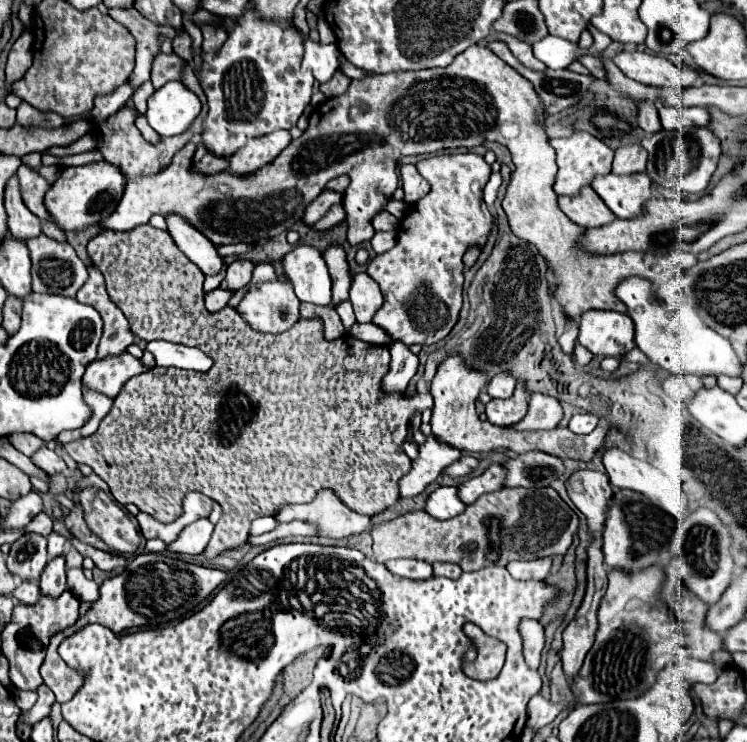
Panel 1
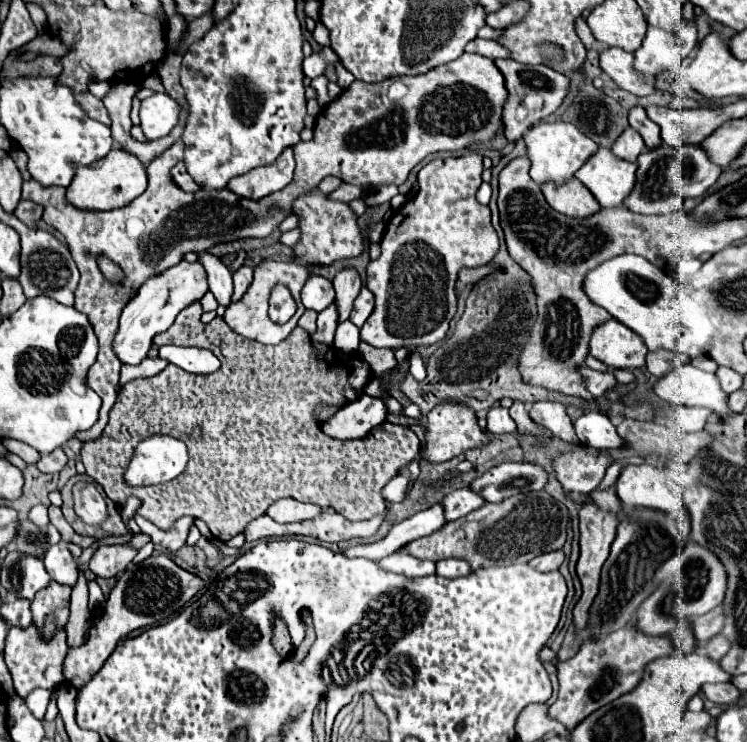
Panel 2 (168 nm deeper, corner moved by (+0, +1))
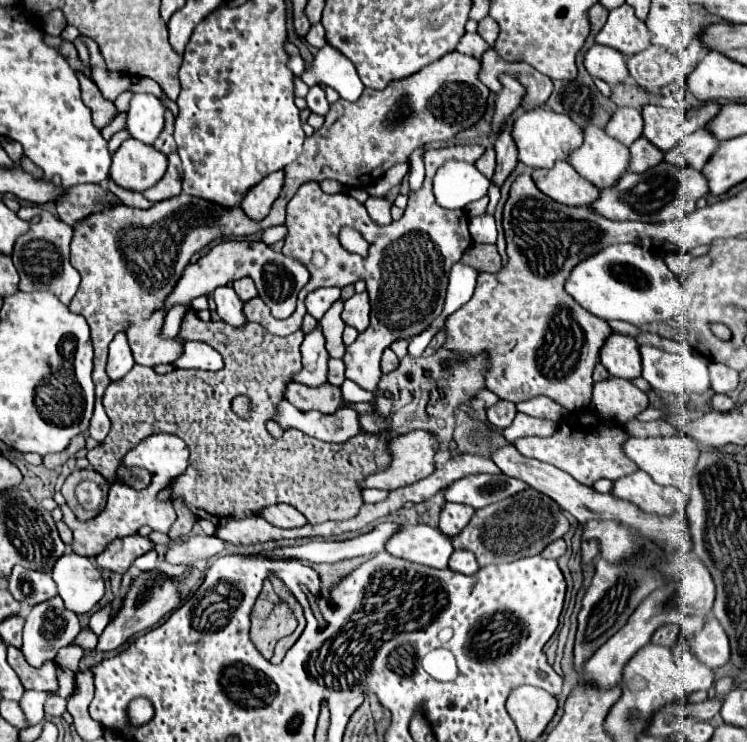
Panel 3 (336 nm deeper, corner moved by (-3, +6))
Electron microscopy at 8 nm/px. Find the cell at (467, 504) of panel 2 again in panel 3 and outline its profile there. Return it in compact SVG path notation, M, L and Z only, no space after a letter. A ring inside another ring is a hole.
M445 504L443 510L441 510L441 522L439 522L439 530L447 536L457 536L465 526L467 522L471 520L473 516L473 508L467 506L467 504Z

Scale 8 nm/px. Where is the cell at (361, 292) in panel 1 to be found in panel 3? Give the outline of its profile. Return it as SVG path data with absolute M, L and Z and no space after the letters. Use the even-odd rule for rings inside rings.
M367 292L355 294L353 298L349 298L343 306L341 318L347 326L353 326L357 332L367 330L369 326L369 296Z

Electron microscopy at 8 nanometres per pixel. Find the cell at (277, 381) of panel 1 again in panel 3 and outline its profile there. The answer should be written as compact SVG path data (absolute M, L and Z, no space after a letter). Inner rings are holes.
M189 310L183 318L181 340L201 340L211 344L225 360L225 368L219 372L201 372L201 370L173 370L171 374L159 376L153 368L135 364L127 376L119 382L107 386L103 394L103 408L111 420L111 432L107 438L87 452L91 466L103 474L105 478L113 478L117 466L123 456L137 446L137 442L145 440L151 434L175 434L189 448L189 465L185 474L175 478L167 487L171 498L183 498L189 510L207 518L213 524L221 526L227 520L225 516L247 518L259 514L265 506L271 504L289 504L295 506L311 524L327 522L327 520L349 520L357 516L361 508L361 488L359 482L377 470L383 470L389 464L387 454L387 434L369 434L369 440L347 440L343 444L327 444L315 438L301 434L299 430L287 430L279 440L271 438L265 430L265 422L271 418L273 408L283 398L283 390L289 384L289 378L301 370L301 352L299 346L303 342L303 332L297 330L285 338L269 334L261 324L249 322L243 328L233 328L225 322L201 322L195 310ZM235 396L247 396L251 400L249 418L239 418L231 412L231 400Z

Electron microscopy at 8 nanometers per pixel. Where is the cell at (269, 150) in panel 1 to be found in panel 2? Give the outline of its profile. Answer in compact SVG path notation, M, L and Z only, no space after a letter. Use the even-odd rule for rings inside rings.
M288 147L274 163L270 163L270 167L256 167L246 175L236 175L234 179L230 179L228 189L238 193L240 197L262 199L264 195L270 195L286 187L292 181L292 171L294 171L294 153L292 147Z

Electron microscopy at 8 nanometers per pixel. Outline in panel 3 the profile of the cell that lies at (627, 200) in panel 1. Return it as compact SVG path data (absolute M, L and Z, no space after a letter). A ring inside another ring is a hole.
M585 126L583 144L569 154L567 162L597 188L607 188L627 172L629 150L615 138L609 138L603 128Z

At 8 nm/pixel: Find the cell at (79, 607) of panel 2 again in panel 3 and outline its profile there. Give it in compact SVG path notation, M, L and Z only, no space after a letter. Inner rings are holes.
M83 628L83 630L81 630L81 634L79 634L79 638L75 640L75 644L81 644L83 648L93 650L93 648L95 648L95 644L97 644L97 636L95 636L89 628Z

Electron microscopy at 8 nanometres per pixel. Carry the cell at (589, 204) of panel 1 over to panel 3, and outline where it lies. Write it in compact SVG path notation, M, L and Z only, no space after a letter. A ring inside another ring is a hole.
M563 160L555 162L555 166L549 170L537 168L531 176L537 188L559 204L589 206L599 198L599 190Z

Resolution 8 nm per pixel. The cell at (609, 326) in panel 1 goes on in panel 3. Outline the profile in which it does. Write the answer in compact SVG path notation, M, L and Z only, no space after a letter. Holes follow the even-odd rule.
M611 334L601 348L601 364L611 376L623 380L635 380L641 376L639 344L625 334Z

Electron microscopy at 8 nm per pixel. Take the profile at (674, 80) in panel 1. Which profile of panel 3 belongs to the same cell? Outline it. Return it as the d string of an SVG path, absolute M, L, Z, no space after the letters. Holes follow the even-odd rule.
M593 44L587 52L585 52L585 70L593 76L593 78L601 78L605 80L609 86L621 84L629 72L627 72L627 64L625 64L625 56L609 46L601 46L601 44Z

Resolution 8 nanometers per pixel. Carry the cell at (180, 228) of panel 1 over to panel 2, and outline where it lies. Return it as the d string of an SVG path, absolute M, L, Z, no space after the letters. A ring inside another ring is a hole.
M202 251L198 253L198 261L202 263L202 267L208 273L208 287L214 293L214 297L218 299L220 305L230 305L230 297L232 297L232 273L230 269L222 263L220 257Z

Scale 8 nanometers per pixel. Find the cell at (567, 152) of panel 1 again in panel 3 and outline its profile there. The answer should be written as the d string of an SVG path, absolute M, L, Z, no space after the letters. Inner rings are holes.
M533 108L529 112L523 112L513 122L513 140L517 146L517 158L529 168L551 168L557 160L565 160L571 150L579 148L583 142L581 128L563 114L545 110L545 108Z

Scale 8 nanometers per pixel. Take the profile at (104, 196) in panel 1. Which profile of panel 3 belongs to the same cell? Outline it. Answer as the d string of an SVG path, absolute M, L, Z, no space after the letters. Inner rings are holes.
M133 138L125 140L113 154L109 176L123 188L143 192L157 184L167 170L167 156L149 144Z

